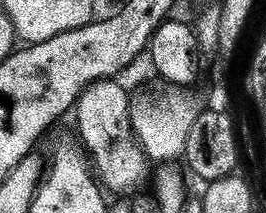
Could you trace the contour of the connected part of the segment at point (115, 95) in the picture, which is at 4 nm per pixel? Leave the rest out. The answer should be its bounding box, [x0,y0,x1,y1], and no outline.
[74,80,152,196]

